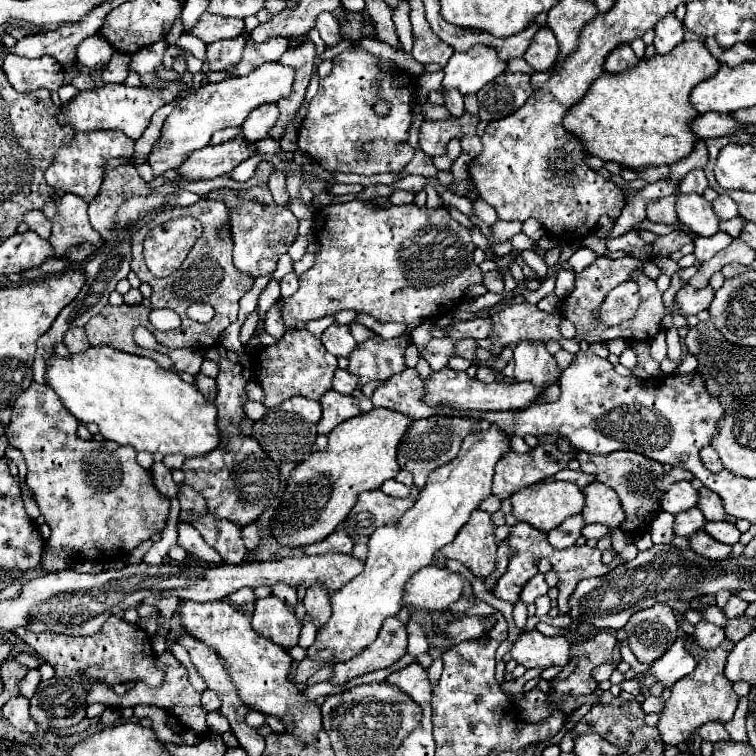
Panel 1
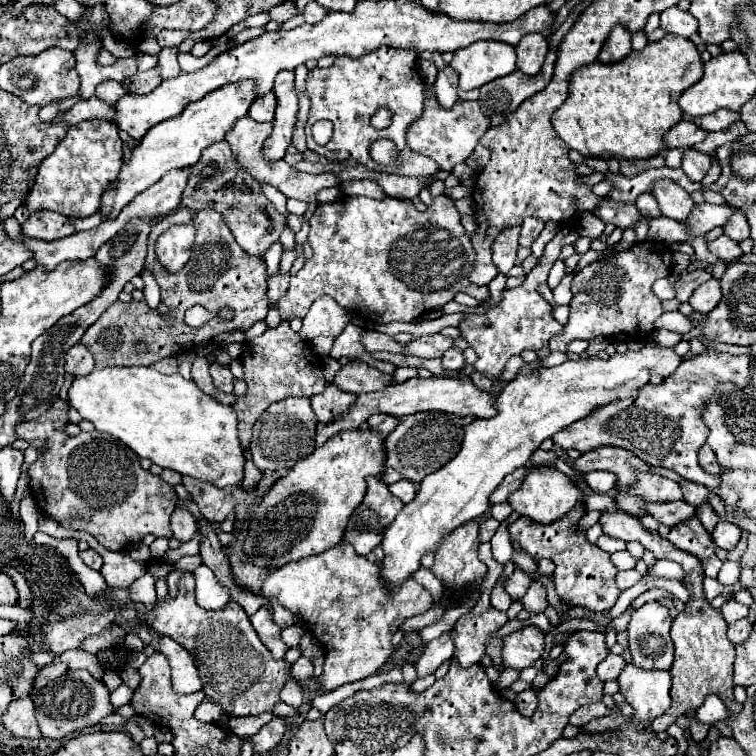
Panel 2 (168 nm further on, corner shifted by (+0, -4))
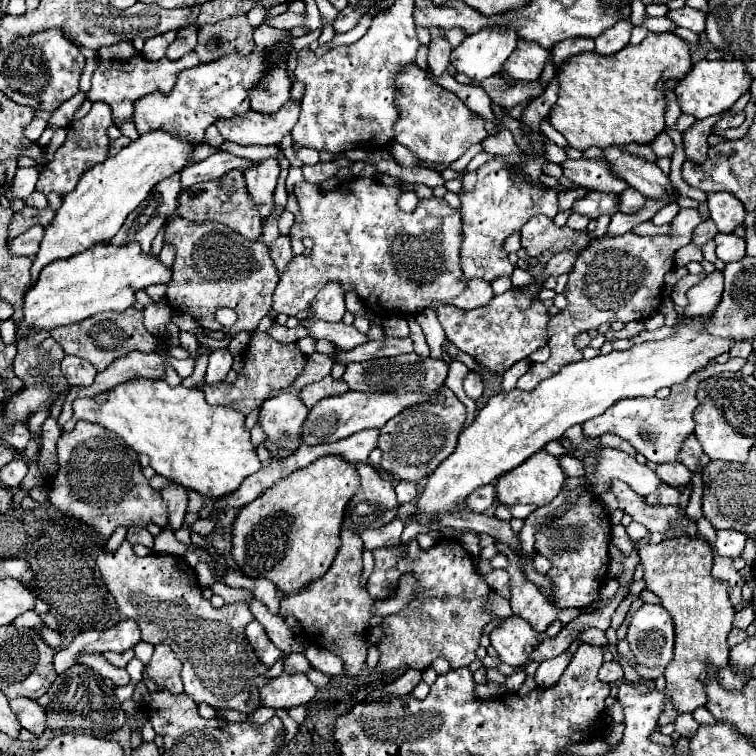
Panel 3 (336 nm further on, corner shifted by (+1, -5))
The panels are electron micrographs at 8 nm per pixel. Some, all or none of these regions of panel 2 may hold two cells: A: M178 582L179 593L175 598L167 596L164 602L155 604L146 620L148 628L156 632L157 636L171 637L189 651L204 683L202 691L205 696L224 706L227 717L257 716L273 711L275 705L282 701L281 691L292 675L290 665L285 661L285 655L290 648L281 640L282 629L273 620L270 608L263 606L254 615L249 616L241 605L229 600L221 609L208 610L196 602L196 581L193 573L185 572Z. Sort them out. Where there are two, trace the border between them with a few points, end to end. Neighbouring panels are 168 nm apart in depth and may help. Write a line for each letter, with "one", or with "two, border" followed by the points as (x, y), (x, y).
A: two, border (250, 616), (249, 620), (256, 635), (268, 651), (278, 659), (284, 658)

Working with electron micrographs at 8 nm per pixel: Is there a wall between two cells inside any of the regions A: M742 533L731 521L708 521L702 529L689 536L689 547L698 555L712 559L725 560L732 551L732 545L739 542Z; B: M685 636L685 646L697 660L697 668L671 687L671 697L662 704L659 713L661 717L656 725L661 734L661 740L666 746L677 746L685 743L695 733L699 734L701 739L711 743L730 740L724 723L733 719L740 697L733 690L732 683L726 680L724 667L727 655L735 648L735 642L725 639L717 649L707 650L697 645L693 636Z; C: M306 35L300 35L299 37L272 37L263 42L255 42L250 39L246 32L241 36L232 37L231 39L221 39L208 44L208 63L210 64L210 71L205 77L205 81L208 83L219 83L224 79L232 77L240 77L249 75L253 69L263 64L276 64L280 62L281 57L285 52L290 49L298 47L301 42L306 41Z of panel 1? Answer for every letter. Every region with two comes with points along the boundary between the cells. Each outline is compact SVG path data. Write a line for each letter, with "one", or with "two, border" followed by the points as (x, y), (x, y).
A: two, border (702, 529), (717, 540), (730, 546)
B: two, border (723, 723), (716, 720), (708, 720), (696, 732)
C: two, border (248, 36), (241, 50), (240, 58), (236, 63), (229, 65), (225, 69), (211, 70)

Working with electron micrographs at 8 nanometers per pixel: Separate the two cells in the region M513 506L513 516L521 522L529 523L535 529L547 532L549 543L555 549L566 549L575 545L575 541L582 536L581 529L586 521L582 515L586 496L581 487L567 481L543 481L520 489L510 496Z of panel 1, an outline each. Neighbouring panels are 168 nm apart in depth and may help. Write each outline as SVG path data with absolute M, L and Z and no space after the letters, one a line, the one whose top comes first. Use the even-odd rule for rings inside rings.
M558 480L535 483L513 493L510 499L514 517L517 517L520 522L529 523L535 529L544 532L556 530L568 517L582 514L582 509L586 503L586 496L583 494L581 487L578 487L577 484Z
M582 514L568 517L565 522L559 525L559 528L547 532L549 543L555 549L566 549L575 545L575 541L582 536L581 529L585 527L586 521Z

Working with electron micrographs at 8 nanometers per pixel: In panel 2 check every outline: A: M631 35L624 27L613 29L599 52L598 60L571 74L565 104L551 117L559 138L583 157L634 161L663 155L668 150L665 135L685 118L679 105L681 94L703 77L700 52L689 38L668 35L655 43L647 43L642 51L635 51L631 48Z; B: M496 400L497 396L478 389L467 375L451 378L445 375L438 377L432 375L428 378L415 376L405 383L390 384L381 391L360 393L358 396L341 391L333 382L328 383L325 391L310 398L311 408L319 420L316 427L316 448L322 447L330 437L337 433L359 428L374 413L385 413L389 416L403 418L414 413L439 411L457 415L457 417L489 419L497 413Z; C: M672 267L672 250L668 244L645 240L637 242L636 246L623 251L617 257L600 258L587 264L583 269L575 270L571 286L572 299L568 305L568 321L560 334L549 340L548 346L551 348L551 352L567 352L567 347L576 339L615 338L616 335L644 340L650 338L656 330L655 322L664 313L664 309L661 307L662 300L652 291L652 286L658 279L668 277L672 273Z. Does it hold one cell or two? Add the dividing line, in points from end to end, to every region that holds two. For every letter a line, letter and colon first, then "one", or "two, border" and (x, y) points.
A: two, border (633, 50), (622, 60), (609, 64), (597, 60)
B: two, border (357, 396), (348, 412), (343, 416), (335, 418), (326, 424), (319, 423)
C: one

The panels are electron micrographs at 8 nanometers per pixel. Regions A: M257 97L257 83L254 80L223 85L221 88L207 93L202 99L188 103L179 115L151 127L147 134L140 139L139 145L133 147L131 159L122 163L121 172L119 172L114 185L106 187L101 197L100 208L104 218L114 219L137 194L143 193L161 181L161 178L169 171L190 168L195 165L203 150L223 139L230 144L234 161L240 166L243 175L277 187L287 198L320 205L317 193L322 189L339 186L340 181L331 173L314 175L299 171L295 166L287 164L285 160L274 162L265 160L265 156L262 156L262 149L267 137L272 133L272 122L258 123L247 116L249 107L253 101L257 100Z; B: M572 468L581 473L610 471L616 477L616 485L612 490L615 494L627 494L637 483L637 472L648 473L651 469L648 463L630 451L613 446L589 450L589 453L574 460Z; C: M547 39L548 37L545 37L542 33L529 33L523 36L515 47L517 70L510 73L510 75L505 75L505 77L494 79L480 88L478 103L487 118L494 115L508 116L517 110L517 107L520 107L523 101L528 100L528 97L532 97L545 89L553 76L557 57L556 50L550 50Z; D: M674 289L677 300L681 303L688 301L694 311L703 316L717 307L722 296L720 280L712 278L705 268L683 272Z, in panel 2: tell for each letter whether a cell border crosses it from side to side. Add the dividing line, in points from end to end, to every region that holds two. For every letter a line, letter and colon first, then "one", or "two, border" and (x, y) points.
A: two, border (246, 116), (243, 116), (226, 133), (226, 138)
B: one
C: two, border (550, 50), (545, 55), (542, 66), (537, 74), (526, 75), (521, 70), (517, 70)
D: two, border (710, 276), (688, 297), (688, 300)

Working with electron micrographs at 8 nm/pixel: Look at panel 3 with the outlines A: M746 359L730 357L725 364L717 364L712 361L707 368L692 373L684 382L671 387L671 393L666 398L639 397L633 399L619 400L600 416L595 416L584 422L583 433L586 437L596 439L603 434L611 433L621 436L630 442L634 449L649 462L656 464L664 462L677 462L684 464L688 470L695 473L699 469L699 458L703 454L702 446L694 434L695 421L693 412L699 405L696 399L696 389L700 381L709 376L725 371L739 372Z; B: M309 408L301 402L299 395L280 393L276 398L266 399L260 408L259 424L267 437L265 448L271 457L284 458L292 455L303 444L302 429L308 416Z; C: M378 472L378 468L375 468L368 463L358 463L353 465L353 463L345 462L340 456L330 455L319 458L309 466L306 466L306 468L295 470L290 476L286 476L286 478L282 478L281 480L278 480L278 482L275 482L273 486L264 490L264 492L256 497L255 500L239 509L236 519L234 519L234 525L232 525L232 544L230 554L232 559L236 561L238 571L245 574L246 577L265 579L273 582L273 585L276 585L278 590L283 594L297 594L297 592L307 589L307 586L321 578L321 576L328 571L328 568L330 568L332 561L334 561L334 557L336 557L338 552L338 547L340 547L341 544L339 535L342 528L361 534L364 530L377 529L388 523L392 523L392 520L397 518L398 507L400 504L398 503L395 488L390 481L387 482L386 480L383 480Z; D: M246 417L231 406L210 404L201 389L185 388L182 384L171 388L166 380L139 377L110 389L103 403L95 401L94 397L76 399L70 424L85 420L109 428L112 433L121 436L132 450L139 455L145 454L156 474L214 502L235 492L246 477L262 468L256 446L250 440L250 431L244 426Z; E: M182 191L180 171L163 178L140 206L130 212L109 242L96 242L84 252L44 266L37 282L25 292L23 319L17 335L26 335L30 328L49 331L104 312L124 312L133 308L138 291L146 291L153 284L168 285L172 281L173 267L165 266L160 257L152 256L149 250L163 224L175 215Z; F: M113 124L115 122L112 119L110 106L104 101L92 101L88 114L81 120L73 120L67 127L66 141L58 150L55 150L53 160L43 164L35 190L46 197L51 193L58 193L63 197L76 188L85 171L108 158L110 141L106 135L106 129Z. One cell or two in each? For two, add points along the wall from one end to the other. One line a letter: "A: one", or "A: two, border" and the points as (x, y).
A: two, border (693, 433), (690, 433), (683, 440), (678, 450), (677, 460)
B: one
C: two, border (355, 465), (354, 467), (358, 474), (358, 486), (345, 505), (341, 521), (342, 527)
D: one
E: two, border (109, 241), (116, 245), (134, 241), (139, 244), (142, 250), (148, 253)
F: one

